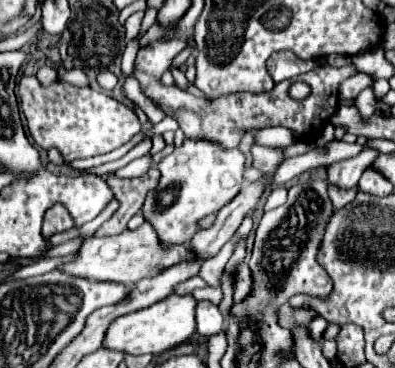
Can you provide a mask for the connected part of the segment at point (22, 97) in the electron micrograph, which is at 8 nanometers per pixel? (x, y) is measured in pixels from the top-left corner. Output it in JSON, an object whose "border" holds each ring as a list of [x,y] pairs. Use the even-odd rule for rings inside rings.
{"border":[[[23,76],[17,84],[17,95],[33,140],[47,150],[51,146],[59,148],[67,162],[107,154],[131,140],[141,126],[129,106],[93,88],[77,88],[61,80],[45,88],[37,84],[35,76]]]}

